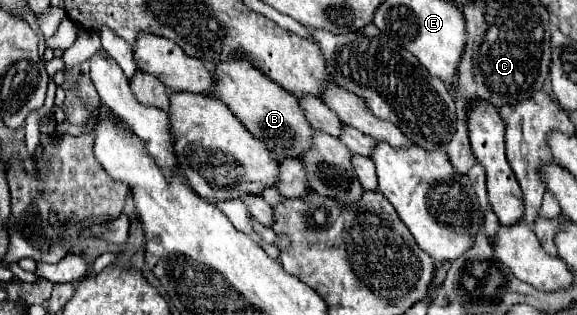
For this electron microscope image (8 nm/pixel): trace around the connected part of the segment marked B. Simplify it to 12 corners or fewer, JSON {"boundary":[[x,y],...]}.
{"boundary":[[247,60],[215,64],[215,94],[279,160],[311,150],[303,108]]}

